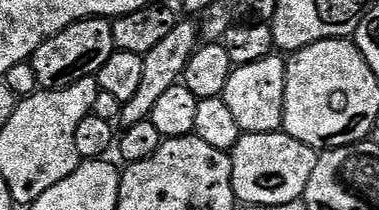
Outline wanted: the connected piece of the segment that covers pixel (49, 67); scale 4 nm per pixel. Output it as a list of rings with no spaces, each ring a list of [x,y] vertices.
[[[92,17],[70,25],[65,31],[41,43],[30,64],[36,69],[40,90],[68,89],[81,79],[95,77],[116,51],[112,22],[102,17]]]

